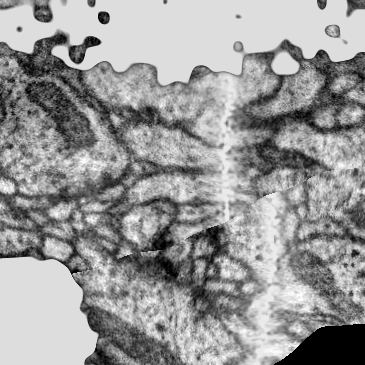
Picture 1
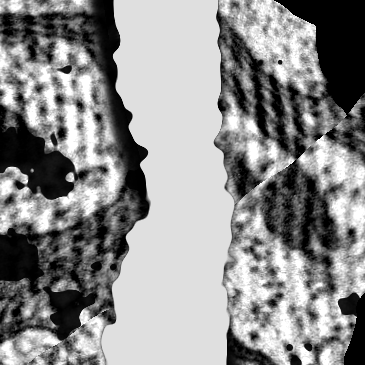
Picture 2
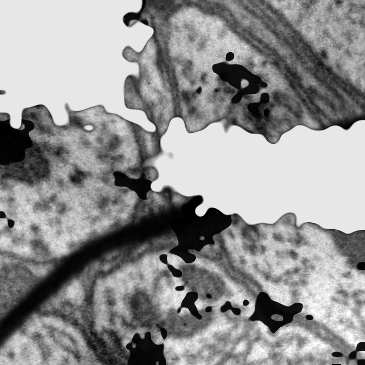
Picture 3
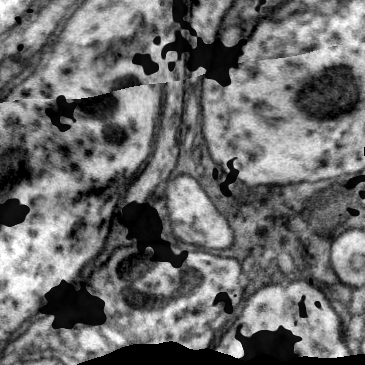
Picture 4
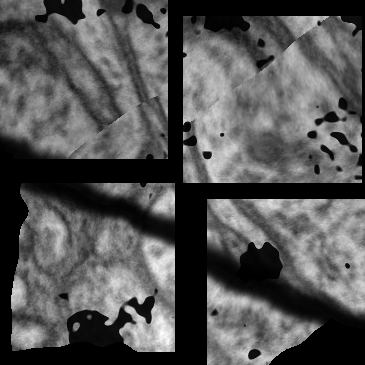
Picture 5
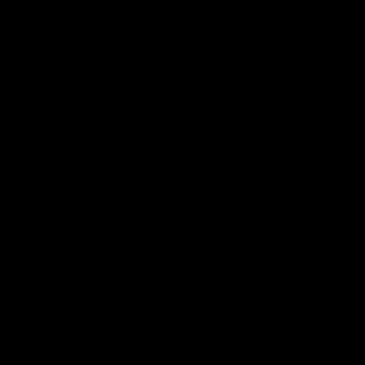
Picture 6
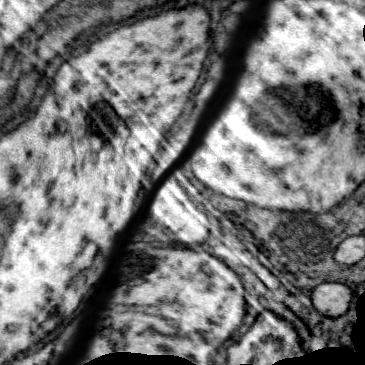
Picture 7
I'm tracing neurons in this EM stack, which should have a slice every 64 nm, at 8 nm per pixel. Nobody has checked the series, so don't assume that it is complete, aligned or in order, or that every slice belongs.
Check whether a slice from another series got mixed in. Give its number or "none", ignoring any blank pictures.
1

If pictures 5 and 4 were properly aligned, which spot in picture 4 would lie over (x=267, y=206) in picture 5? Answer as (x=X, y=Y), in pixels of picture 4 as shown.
(x=127, y=164)

